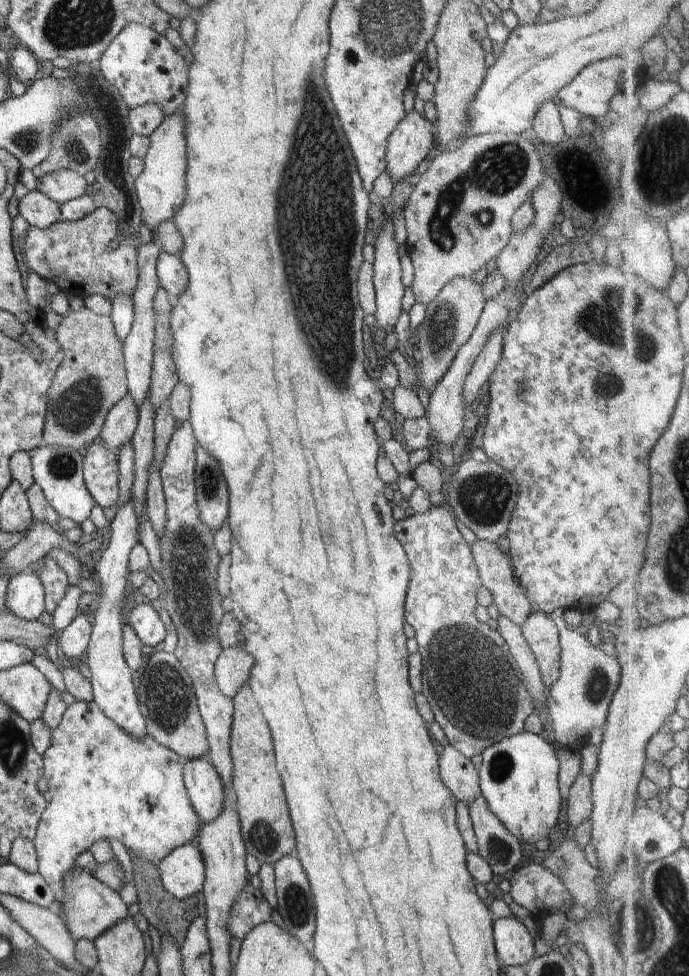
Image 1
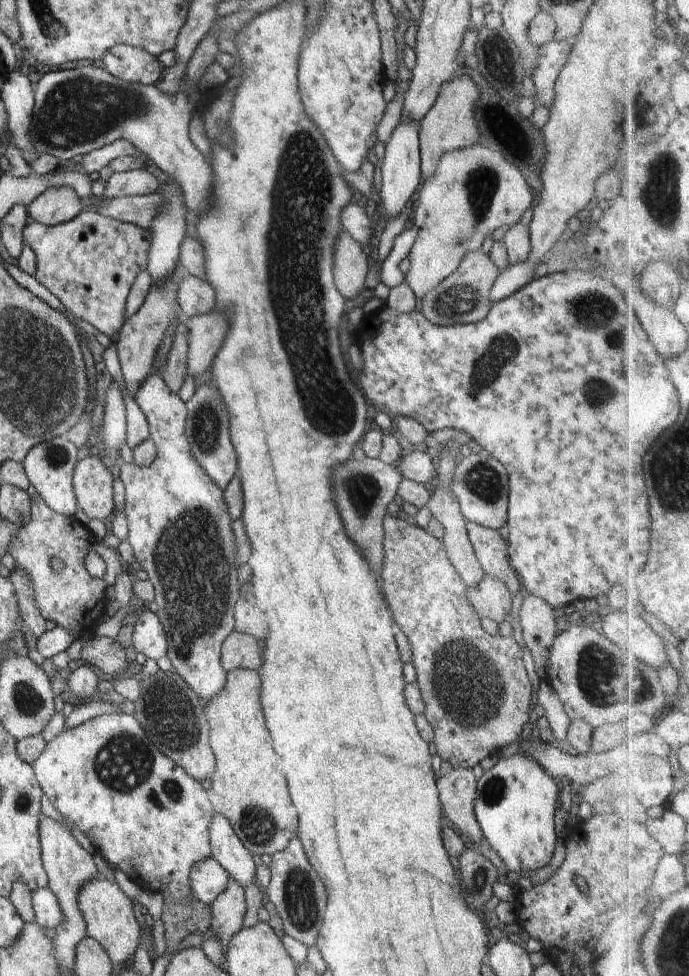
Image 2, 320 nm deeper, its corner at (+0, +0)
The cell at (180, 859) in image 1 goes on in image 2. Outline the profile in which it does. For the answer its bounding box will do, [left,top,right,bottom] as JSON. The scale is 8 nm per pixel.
[190,857,231,905]

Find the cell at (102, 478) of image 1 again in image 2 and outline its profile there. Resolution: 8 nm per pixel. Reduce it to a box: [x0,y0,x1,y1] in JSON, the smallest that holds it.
[73,453,114,521]

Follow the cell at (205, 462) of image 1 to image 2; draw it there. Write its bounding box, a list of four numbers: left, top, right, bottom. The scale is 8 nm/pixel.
[185,375,237,490]

